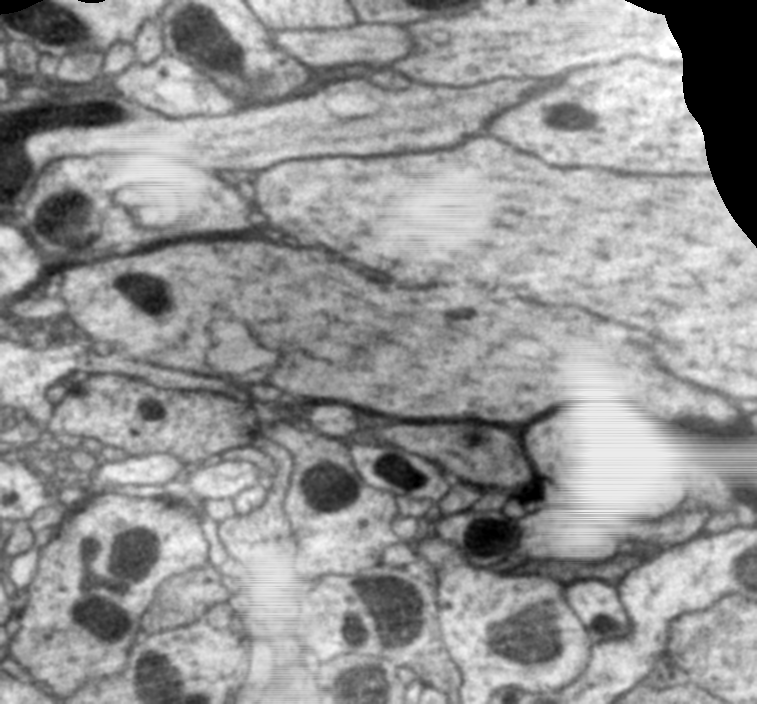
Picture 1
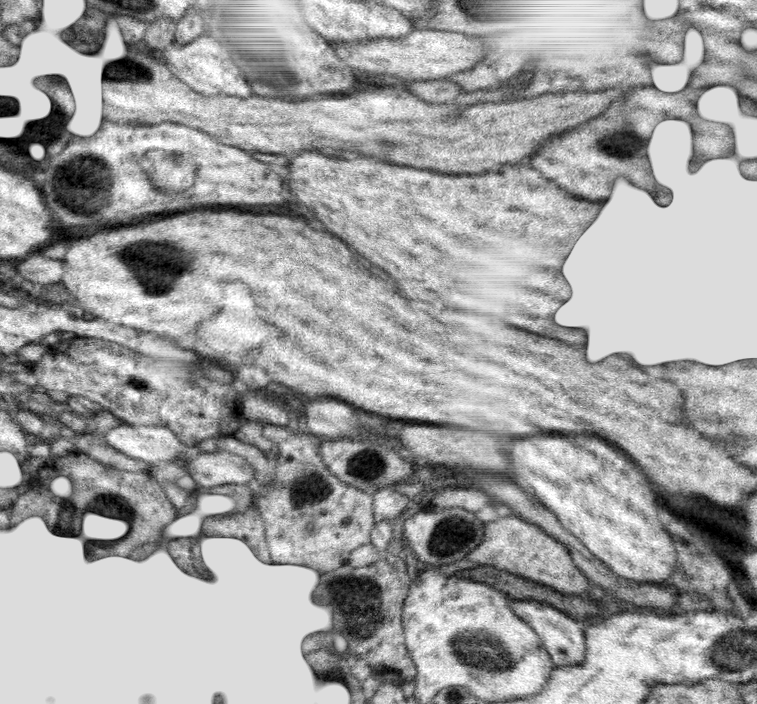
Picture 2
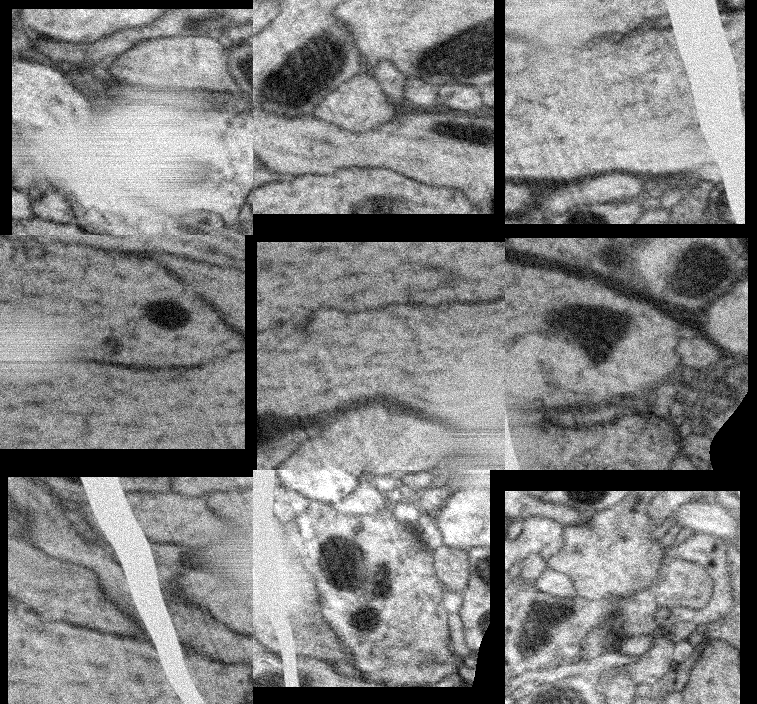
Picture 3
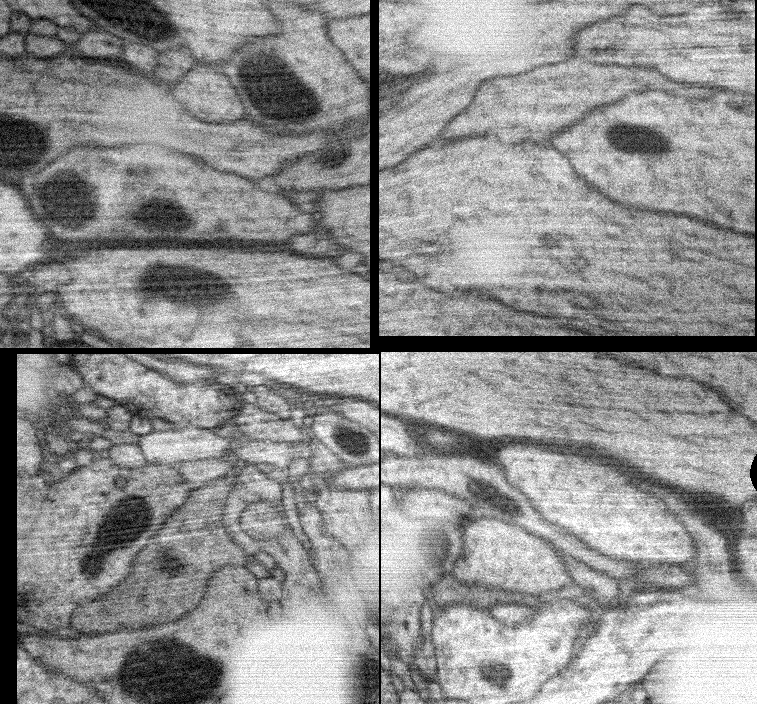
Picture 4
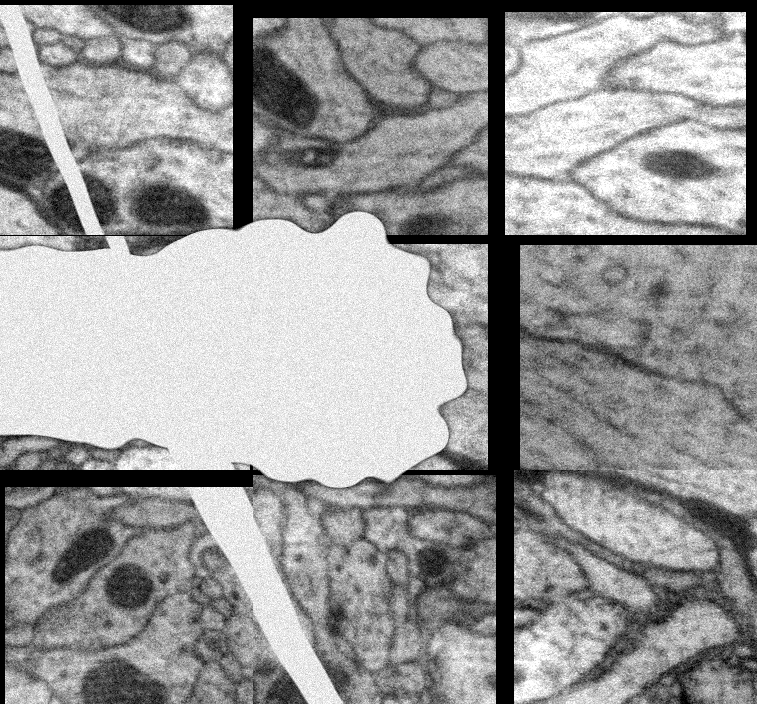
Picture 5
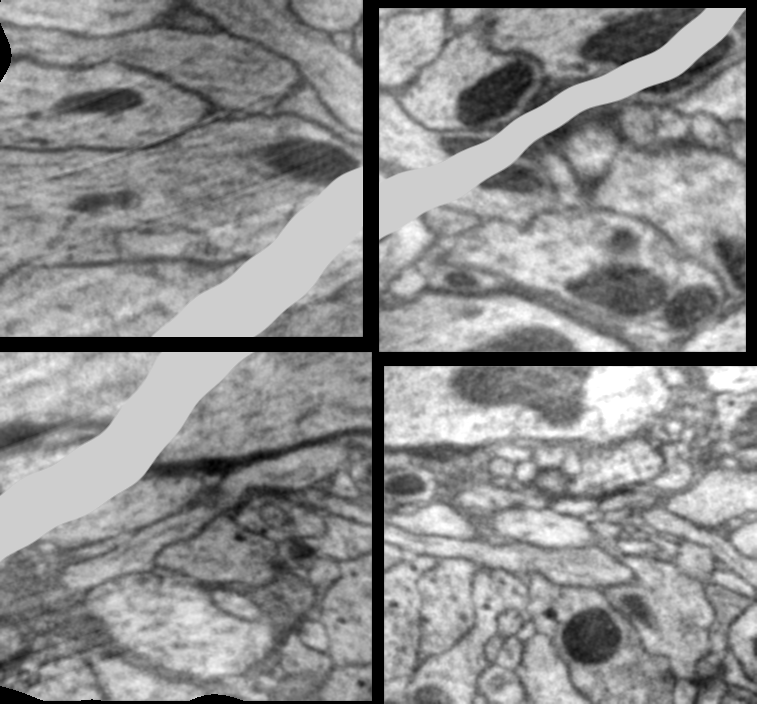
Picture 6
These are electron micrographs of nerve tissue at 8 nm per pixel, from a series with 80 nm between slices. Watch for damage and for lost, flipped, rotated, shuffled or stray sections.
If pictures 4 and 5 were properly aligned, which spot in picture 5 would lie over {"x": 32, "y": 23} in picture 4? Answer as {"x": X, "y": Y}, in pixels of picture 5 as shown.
{"x": 38, "y": 27}

